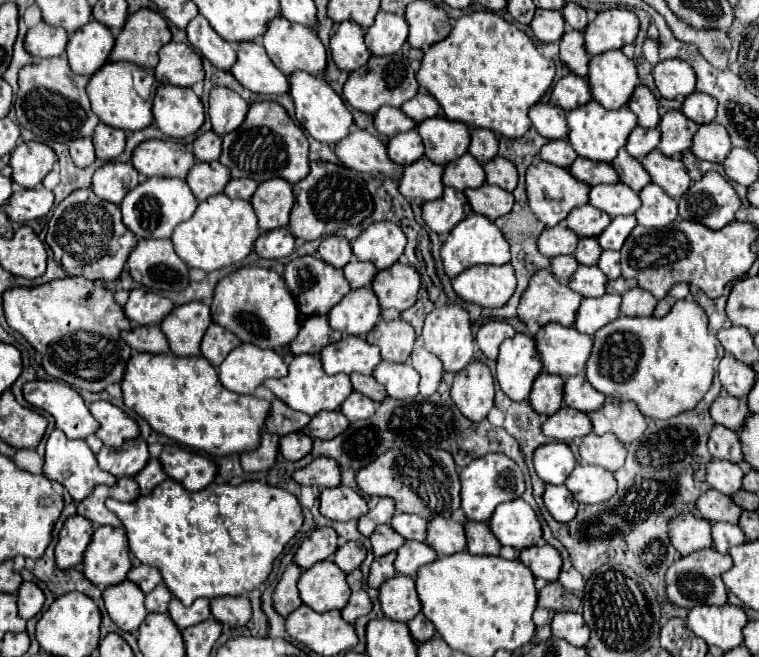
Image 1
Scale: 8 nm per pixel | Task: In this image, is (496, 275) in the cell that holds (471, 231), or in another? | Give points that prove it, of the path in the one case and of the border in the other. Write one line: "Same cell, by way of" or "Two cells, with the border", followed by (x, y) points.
Two cells, with the border (452, 279), (456, 278), (456, 276), (459, 276), (462, 272), (464, 272), (464, 270), (472, 268), (472, 266), (501, 266), (510, 263)

